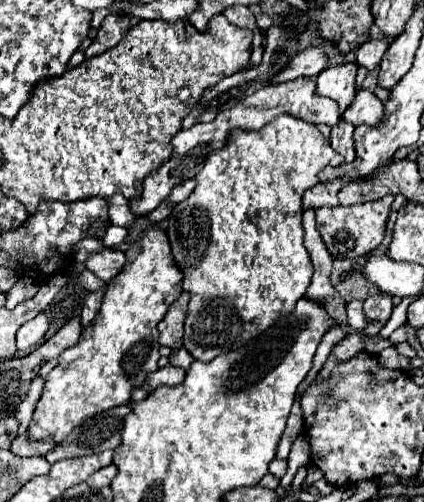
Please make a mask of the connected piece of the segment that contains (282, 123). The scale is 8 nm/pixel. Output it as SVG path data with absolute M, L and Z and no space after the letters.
M280 115L276 117L274 121L270 121L266 127L262 127L260 131L234 131L230 135L230 141L224 149L220 151L214 151L210 153L210 157L206 159L206 165L204 169L196 175L196 189L194 193L178 203L172 213L168 217L168 227L166 227L166 235L170 239L170 247L172 247L172 255L174 255L174 261L178 265L178 269L184 273L184 279L182 279L182 289L186 289L190 293L190 305L188 305L188 317L186 317L186 325L184 325L184 339L182 339L182 345L190 351L190 355L198 361L212 361L214 357L222 355L222 353L230 353L234 349L240 349L242 345L246 345L250 339L258 337L262 331L266 331L268 327L272 327L274 323L282 321L284 317L290 315L290 311L296 307L298 299L304 297L306 293L306 287L310 285L310 275L312 275L312 261L310 261L310 255L302 243L302 193L310 187L314 187L318 183L318 175L324 167L332 165L340 165L344 163L342 155L338 155L330 143L322 137L322 133L302 121L302 119L294 119L290 115Z

